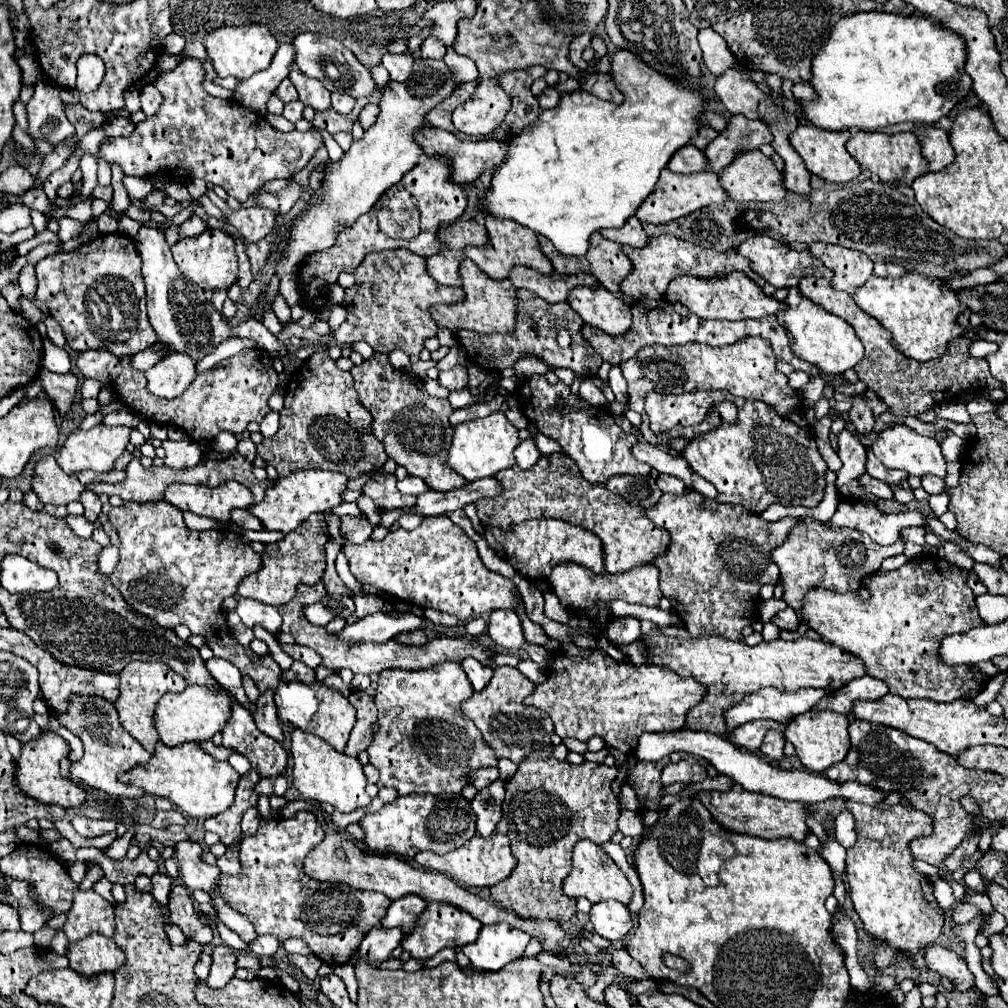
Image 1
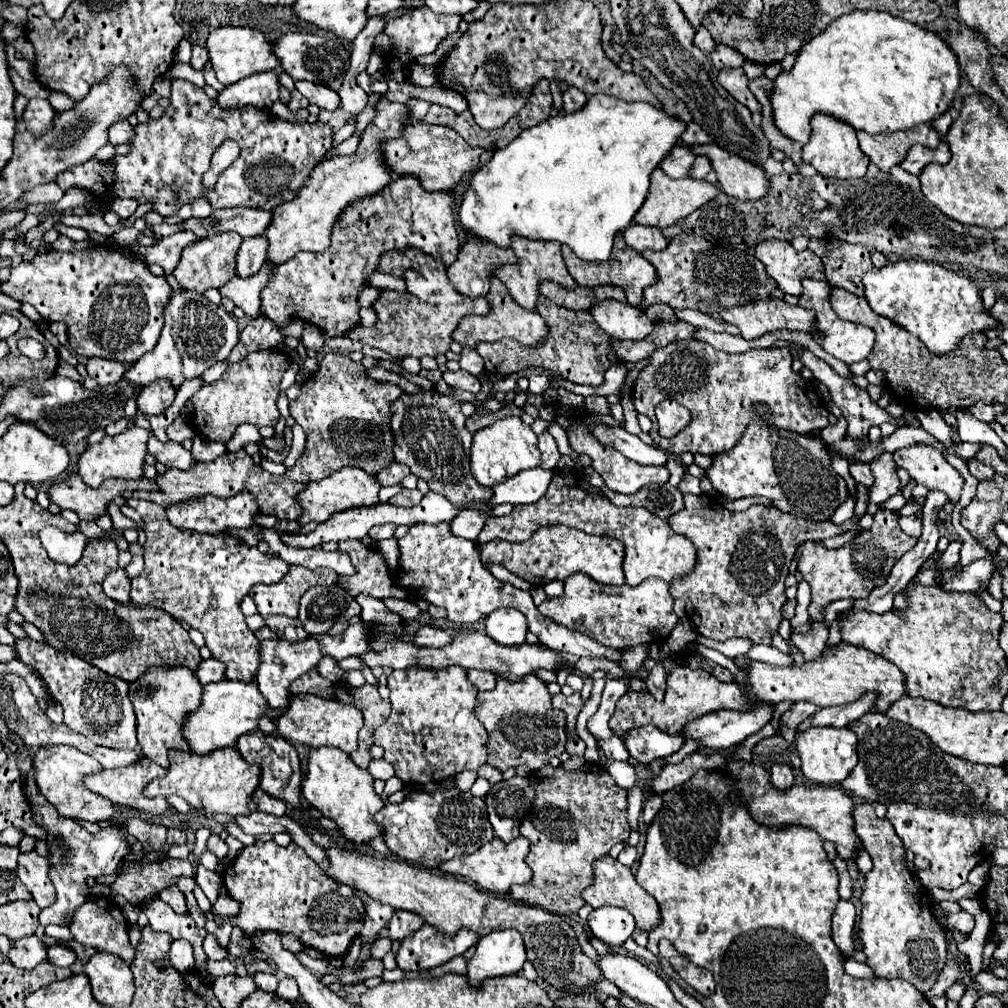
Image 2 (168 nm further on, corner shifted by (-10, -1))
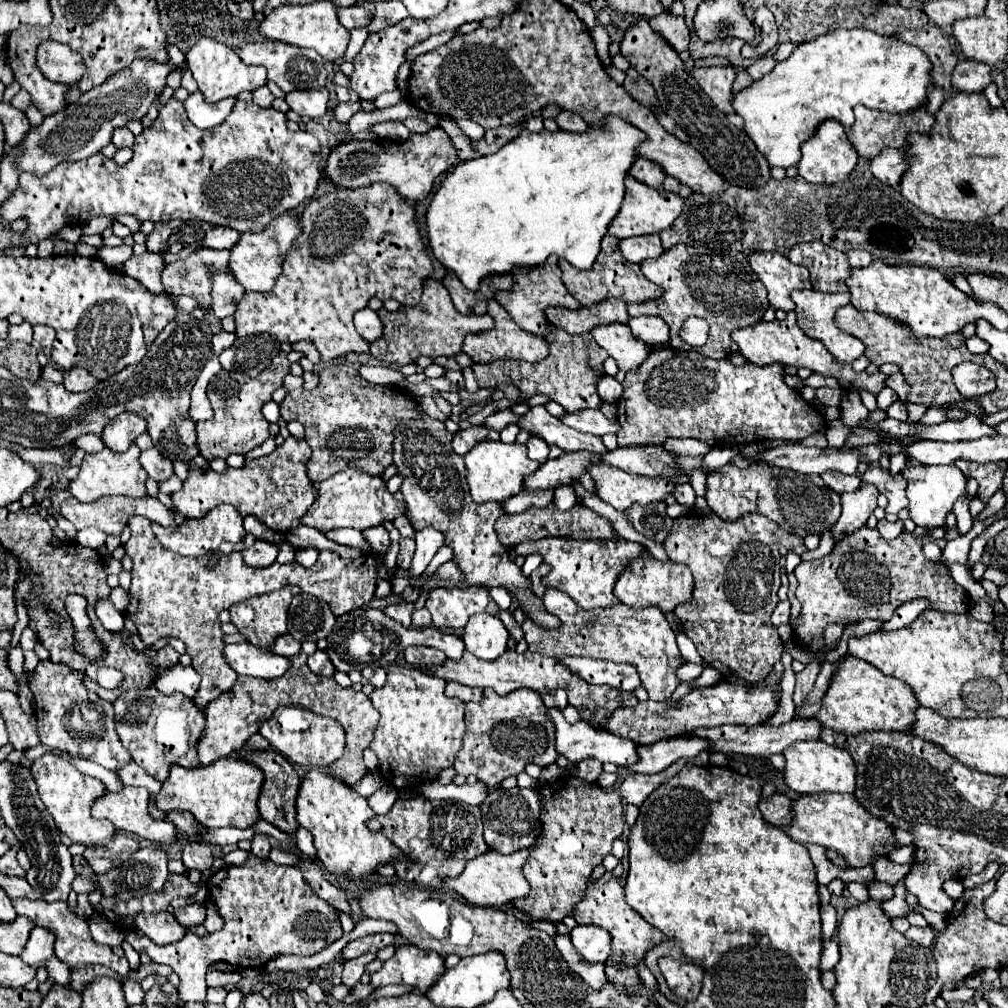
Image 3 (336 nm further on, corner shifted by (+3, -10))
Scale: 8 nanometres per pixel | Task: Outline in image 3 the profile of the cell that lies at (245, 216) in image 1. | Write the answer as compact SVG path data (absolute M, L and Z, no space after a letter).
M225 270L225 272L213 272L211 274L211 296L213 296L213 314L217 318L225 318L235 314L237 304L241 302L245 290L243 286L235 280L235 276Z

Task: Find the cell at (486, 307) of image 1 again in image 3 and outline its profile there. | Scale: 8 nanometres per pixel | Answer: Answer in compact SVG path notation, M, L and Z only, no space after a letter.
M491 298L491 302L487 304L487 314L495 320L495 326L487 332L479 332L479 334L467 334L465 342L463 342L463 352L477 364L477 362L493 362L493 360L525 360L525 362L541 362L543 358L547 358L547 344L543 338L521 330L511 318L509 314L503 310L503 306L499 302L495 302Z

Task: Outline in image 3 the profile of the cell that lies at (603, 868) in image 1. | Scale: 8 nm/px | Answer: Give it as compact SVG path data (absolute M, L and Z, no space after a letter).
M605 872L597 880L589 878L585 896L581 902L577 902L577 906L573 910L573 918L577 920L577 924L595 924L595 926L607 928L611 932L613 944L611 944L611 954L605 962L605 970L613 984L619 984L619 986L641 984L633 964L643 960L643 954L647 952L647 948L651 948L651 946L659 944L659 940L663 940L663 932L655 930L651 924L645 922L643 916L639 916L635 910L631 910L631 906L625 902L623 886L611 872Z

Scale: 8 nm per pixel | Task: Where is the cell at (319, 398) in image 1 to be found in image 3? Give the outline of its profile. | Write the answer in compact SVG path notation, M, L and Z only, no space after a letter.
M331 364L317 376L319 386L313 390L291 390L281 402L281 418L285 422L297 420L305 426L305 442L313 450L307 462L307 478L317 484L345 468L381 476L393 462L391 430L401 420L419 418L419 414L423 414L417 400L411 400L399 386L367 382L359 376L355 364Z

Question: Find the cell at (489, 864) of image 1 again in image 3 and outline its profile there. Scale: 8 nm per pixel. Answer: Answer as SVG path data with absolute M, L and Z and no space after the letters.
M487 850L485 854L479 854L477 858L469 860L465 864L465 870L457 876L457 878L443 878L443 882L455 890L457 894L461 894L465 900L469 900L471 904L477 906L503 906L507 902L511 902L513 898L523 898L529 894L529 882L523 878L521 868L527 862L527 854L529 850L517 850L515 854L503 856L495 850Z

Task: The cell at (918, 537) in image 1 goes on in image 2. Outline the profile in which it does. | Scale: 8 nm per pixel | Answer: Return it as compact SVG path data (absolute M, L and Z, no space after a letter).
M910 515L910 517L900 517L900 527L906 535L912 535L912 537L918 537L920 535L920 529L922 529L922 521L918 515Z

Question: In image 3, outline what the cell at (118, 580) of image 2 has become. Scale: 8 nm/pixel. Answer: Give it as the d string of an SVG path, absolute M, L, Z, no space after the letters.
M103 598L95 602L95 612L105 630L109 632L123 632L123 614L113 606L111 600Z

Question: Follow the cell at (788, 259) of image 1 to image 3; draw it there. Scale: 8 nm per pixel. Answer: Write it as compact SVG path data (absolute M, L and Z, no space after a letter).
M751 252L747 260L757 278L765 284L773 308L781 308L785 312L793 310L795 304L791 300L791 292L811 288L809 278L803 280L803 266L793 264L787 256L777 252Z

